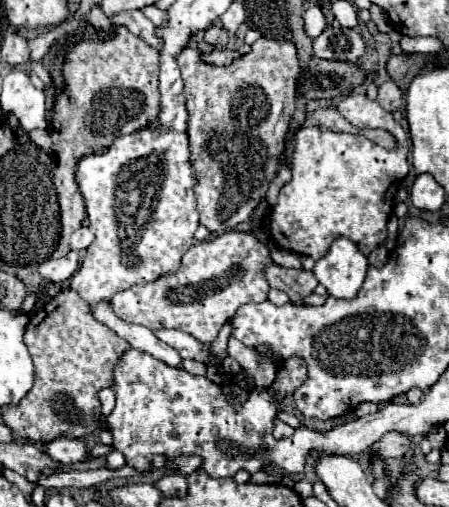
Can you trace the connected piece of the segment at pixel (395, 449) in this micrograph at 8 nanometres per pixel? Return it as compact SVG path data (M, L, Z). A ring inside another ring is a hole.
M398 431L386 433L382 439L378 439L376 443L372 443L370 451L378 451L384 459L404 457L410 451L410 437L402 435Z

